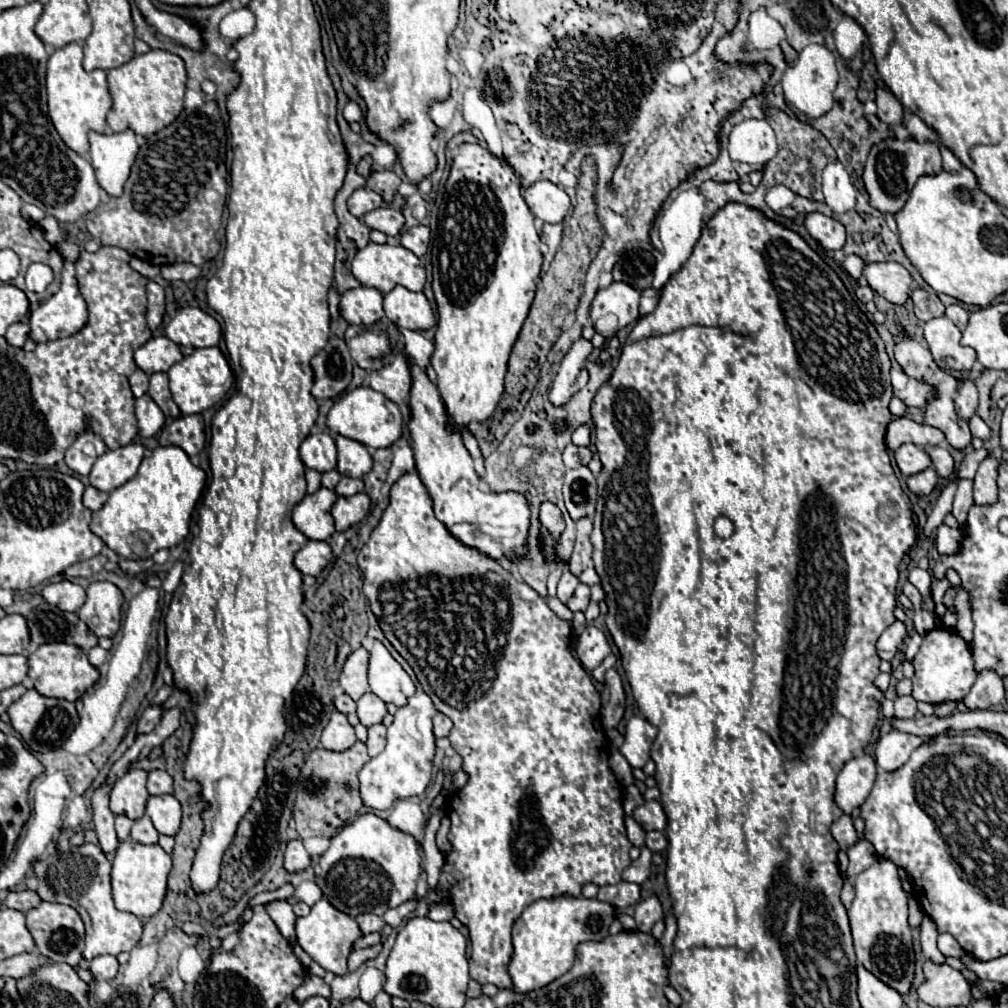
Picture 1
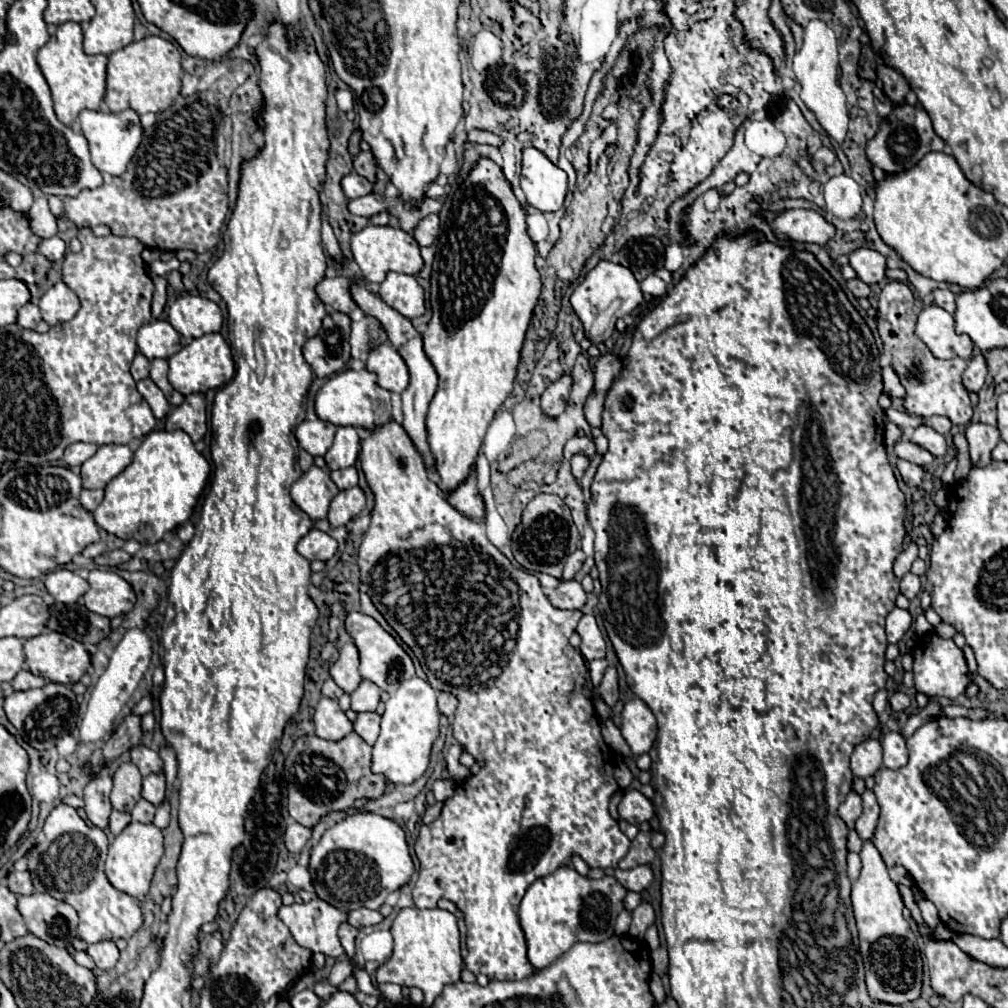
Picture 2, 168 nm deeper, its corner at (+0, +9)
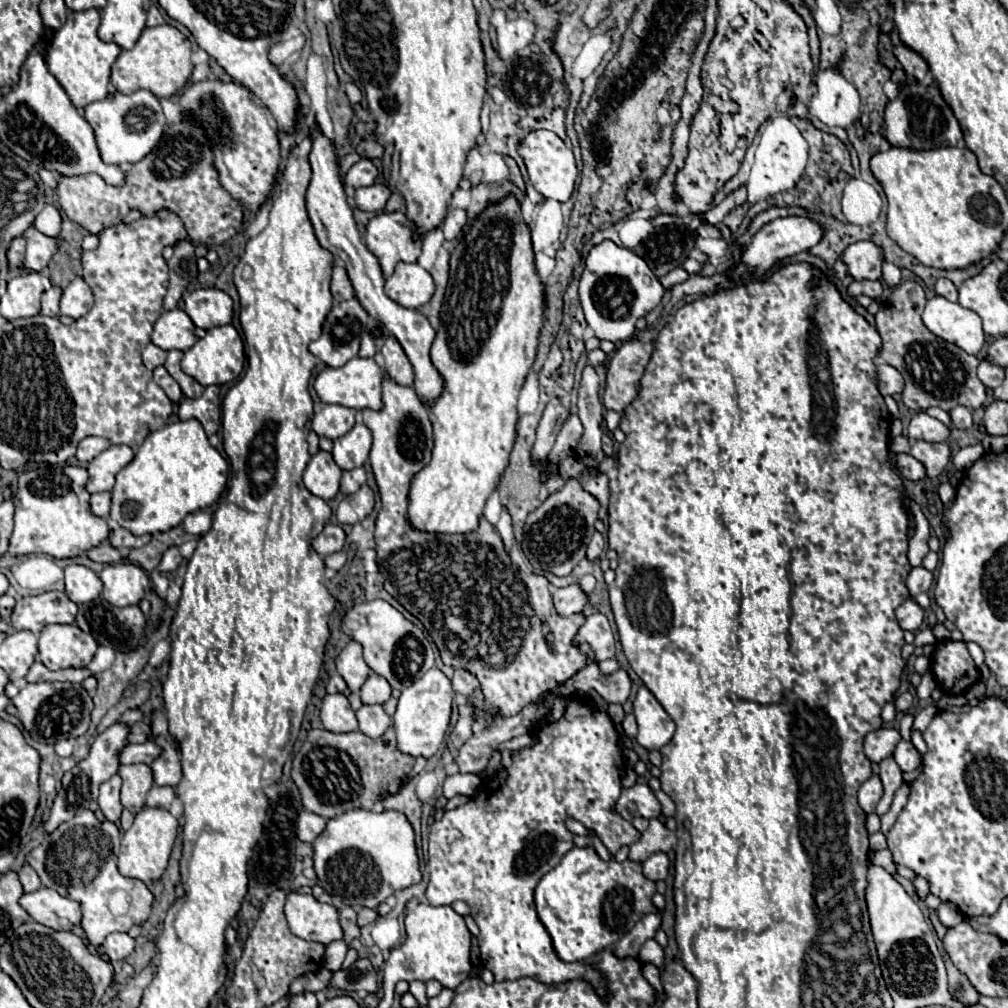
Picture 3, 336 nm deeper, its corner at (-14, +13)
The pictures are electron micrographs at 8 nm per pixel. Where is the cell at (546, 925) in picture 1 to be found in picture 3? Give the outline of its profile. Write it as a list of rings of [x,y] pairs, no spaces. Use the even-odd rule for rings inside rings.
[[[574,846],[572,850],[568,850],[562,856],[562,860],[556,868],[552,868],[546,876],[542,876],[542,880],[538,882],[536,892],[534,892],[536,910],[538,910],[542,924],[546,926],[546,930],[552,936],[556,954],[564,962],[582,962],[582,960],[590,958],[592,954],[596,954],[608,946],[614,946],[614,942],[618,942],[626,932],[630,932],[632,926],[642,916],[646,916],[650,912],[654,912],[654,914],[660,912],[652,904],[652,896],[656,894],[656,884],[652,880],[644,878],[640,866],[642,866],[640,862],[632,862],[632,860],[604,862],[592,846],[584,846],[584,848]]]

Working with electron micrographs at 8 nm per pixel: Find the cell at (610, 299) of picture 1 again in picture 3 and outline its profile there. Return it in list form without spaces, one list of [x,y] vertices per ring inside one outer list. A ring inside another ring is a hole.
[[[602,240],[592,246],[586,256],[584,272],[580,276],[580,302],[586,314],[588,326],[596,338],[622,344],[632,338],[636,320],[646,316],[664,296],[664,286],[658,282],[648,264],[624,246],[616,246],[612,240]]]

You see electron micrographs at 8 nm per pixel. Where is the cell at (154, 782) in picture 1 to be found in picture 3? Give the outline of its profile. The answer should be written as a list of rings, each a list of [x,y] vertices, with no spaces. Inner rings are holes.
[[[150,738],[148,742],[142,744],[128,744],[124,746],[124,750],[120,750],[120,764],[152,764],[154,758],[160,756],[160,748],[156,746],[156,742]]]

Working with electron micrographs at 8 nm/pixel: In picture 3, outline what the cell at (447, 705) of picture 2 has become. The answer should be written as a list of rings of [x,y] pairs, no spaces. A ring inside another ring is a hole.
[[[456,670],[452,678],[452,686],[454,686],[454,692],[462,696],[470,696],[480,686],[480,682],[470,670]]]

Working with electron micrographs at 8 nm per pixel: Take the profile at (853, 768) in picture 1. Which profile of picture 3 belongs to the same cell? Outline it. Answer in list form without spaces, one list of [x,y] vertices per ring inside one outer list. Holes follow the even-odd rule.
[[[880,728],[866,736],[864,740],[864,752],[872,762],[880,762],[886,756],[890,756],[900,742],[900,732],[894,728]]]

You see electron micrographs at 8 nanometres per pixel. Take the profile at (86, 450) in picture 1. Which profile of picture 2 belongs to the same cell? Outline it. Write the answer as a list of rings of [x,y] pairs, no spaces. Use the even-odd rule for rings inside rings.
[[[74,442],[66,448],[64,452],[64,462],[68,466],[82,466],[88,458],[92,458],[96,454],[98,446],[96,444],[88,444],[88,442]]]

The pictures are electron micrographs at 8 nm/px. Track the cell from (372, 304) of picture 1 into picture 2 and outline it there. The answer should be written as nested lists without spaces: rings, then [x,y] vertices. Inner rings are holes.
[[[336,276],[336,278],[324,278],[318,286],[316,292],[320,300],[326,306],[332,306],[336,312],[352,314],[358,306],[350,294],[350,278],[346,276]]]

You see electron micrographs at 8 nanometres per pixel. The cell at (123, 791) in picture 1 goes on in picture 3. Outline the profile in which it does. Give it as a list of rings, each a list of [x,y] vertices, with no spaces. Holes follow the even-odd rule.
[[[130,764],[120,766],[118,774],[122,776],[122,806],[136,814],[146,804],[146,794],[152,788],[152,770],[148,764]]]

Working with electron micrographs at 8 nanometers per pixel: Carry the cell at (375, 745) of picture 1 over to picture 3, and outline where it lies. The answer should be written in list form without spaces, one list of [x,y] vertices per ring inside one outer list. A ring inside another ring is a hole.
[[[378,704],[362,706],[360,710],[356,710],[356,718],[358,718],[358,730],[370,738],[382,736],[386,728],[392,724],[392,718]]]

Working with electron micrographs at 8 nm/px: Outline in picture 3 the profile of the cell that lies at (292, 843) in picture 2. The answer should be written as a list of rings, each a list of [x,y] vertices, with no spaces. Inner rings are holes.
[[[300,812],[296,834],[302,842],[314,842],[314,838],[326,828],[326,820],[312,812]]]

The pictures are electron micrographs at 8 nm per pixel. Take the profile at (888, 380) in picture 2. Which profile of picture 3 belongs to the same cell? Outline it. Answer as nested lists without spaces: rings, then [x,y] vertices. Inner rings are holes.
[[[878,362],[876,364],[876,384],[882,396],[892,396],[892,394],[902,392],[904,380],[896,368],[888,366],[886,362]]]

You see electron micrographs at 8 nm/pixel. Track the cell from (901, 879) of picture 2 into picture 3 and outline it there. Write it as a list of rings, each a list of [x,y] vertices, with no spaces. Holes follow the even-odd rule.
[[[888,849],[875,851],[871,863],[882,866],[892,875],[897,873],[896,866],[893,863],[892,853]]]

